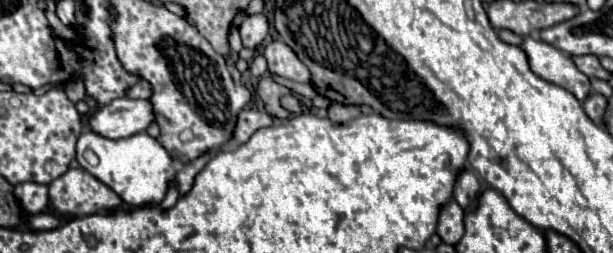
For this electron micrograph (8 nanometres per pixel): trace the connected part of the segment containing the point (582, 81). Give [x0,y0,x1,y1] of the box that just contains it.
[519,37,591,101]

